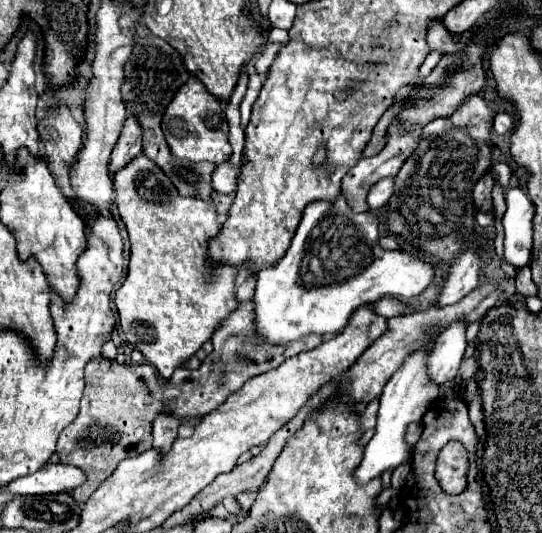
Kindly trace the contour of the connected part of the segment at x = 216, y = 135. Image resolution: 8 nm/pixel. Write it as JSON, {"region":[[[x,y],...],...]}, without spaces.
{"region":[[[188,80],[176,92],[176,98],[172,98],[162,118],[162,130],[176,158],[186,158],[192,162],[208,160],[218,166],[226,162],[232,154],[232,146],[228,142],[228,120],[224,116],[222,104],[214,94],[206,90],[206,86],[200,80]]]}

